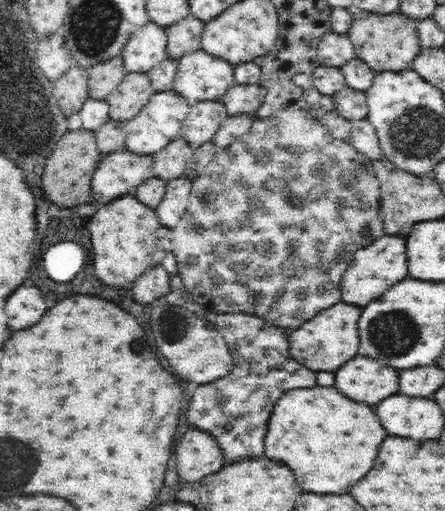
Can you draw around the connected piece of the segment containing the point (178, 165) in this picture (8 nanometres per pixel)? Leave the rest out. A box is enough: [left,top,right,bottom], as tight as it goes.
[152,136,193,181]

